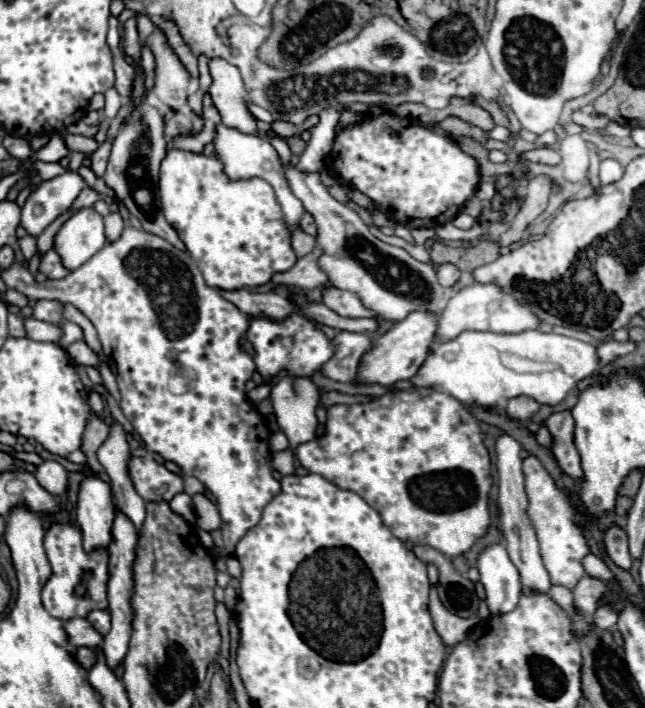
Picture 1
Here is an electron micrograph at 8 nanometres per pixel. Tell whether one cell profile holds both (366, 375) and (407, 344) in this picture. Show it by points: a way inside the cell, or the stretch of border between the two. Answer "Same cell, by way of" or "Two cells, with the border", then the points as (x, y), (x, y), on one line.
Same cell, by way of (389, 358)

